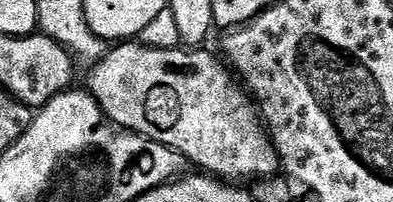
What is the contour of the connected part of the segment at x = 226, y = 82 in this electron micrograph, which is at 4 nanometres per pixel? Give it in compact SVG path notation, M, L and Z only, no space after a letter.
M125 40L114 45L117 47L114 50L112 47L89 74L88 93L96 98L113 125L132 134L144 134L167 148L175 148L175 152L187 156L196 169L197 166L201 169L198 171L221 180L264 180L281 170L281 158L265 128L261 111L220 57L208 54L205 48L162 48L160 45L140 46L139 43Z

